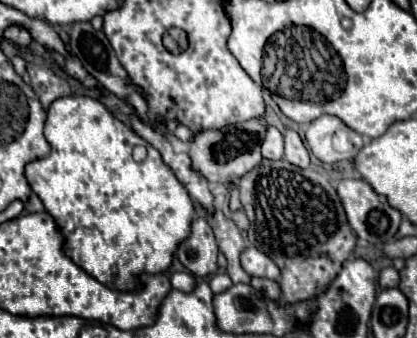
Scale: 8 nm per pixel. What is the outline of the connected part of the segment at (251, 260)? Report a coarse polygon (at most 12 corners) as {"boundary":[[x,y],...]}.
{"boundary":[[255,246],[241,264],[249,276],[279,280],[277,264]]}

